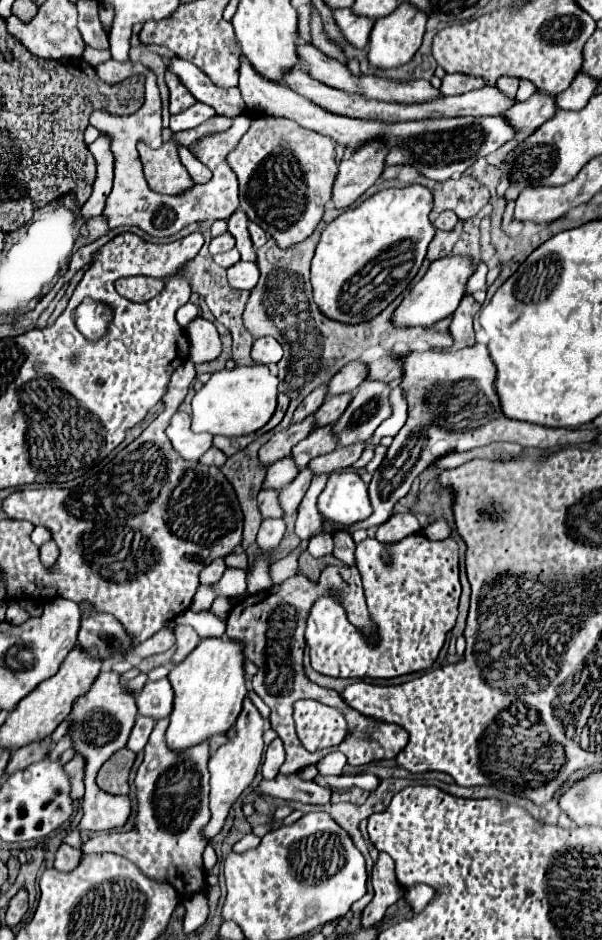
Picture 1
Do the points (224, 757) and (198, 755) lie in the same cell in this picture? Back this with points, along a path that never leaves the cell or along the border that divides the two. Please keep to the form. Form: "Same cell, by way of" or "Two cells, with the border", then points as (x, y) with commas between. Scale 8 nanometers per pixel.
Two cells, with the border (206, 836), (204, 835), (204, 829), (211, 821), (212, 816), (208, 807), (208, 797), (210, 794), (208, 761), (211, 754)

